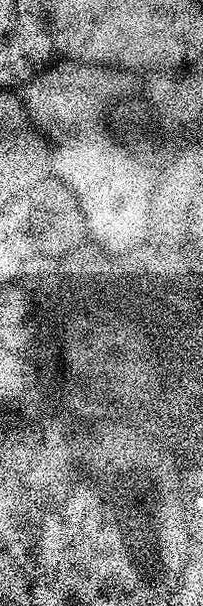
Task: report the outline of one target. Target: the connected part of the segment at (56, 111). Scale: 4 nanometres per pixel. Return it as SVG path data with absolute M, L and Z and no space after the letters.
M63 56L50 66L38 70L34 78L19 85L18 91L26 110L33 120L41 125L53 124L64 128L64 145L59 145L54 156L56 175L65 179L76 191L85 212L89 239L101 243L115 256L135 253L150 234L150 198L153 190L153 175L149 174L145 164L123 141L114 138L100 121L100 107L106 98L119 92L134 92L140 86L141 69L135 64L122 64L113 60L87 60Z

